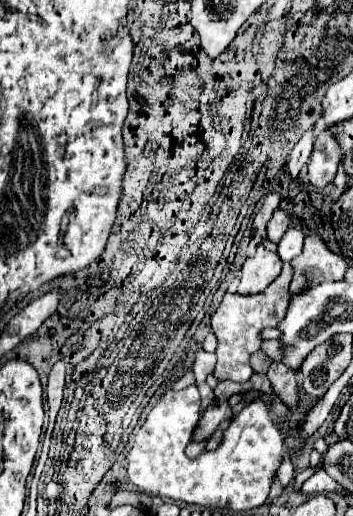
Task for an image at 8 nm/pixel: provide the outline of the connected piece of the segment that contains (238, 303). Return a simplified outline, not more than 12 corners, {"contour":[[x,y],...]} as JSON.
{"contour":[[293,270],[259,294],[225,294],[211,318],[217,380],[245,382],[261,330],[287,312]]}

